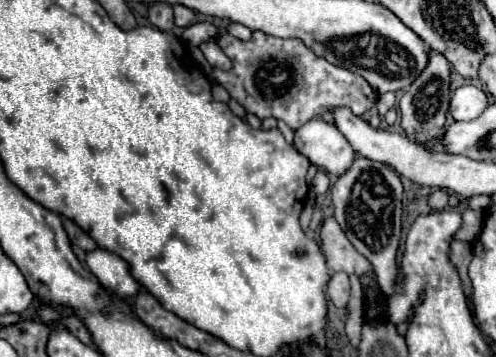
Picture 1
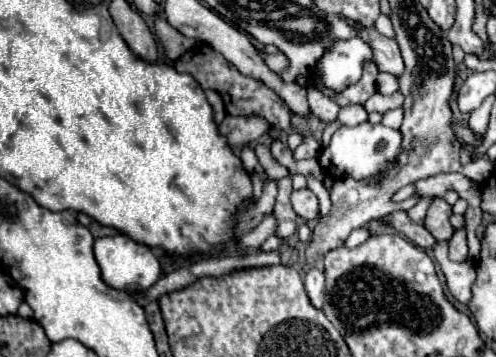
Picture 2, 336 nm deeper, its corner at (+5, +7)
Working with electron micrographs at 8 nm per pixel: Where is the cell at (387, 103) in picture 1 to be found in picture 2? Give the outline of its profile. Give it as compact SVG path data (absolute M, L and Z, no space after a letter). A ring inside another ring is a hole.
M394 92L392 96L382 96L382 94L374 94L366 104L364 104L364 108L368 110L368 112L372 112L372 110L376 110L376 112L380 112L380 114L384 114L384 112L388 112L388 110L392 110L392 108L400 108L402 106L402 94L400 92Z

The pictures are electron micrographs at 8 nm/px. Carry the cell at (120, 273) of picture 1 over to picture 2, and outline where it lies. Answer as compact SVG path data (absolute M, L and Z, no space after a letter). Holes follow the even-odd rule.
M116 234L116 236L104 236L94 242L94 256L96 262L102 270L102 278L108 286L124 292L142 292L150 288L158 276L160 276L160 262L152 254L152 250L144 244L134 242L126 234Z

